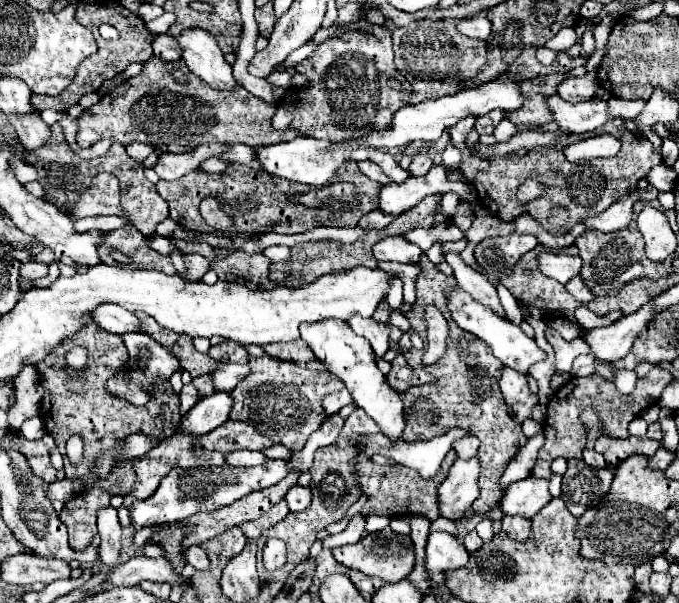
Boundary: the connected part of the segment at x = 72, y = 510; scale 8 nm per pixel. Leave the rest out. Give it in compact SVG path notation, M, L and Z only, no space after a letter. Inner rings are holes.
M92 488L90 492L78 494L70 502L64 504L60 520L68 528L70 546L74 550L84 550L90 546L92 536L98 534L96 530L96 516L102 506L110 504L110 494L102 488Z

